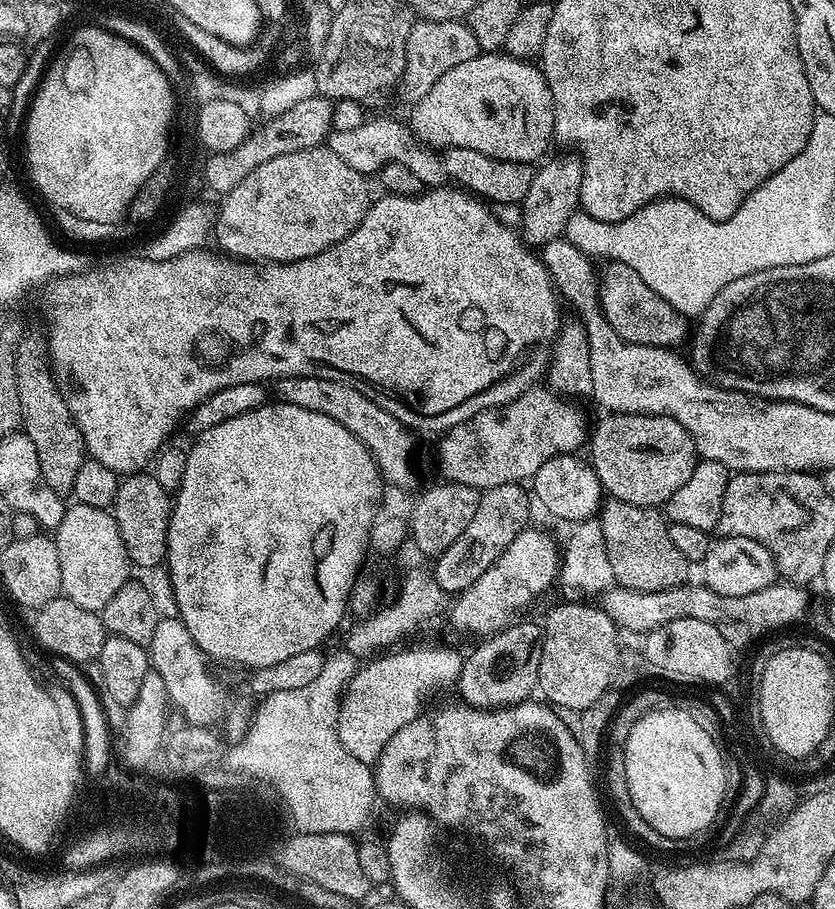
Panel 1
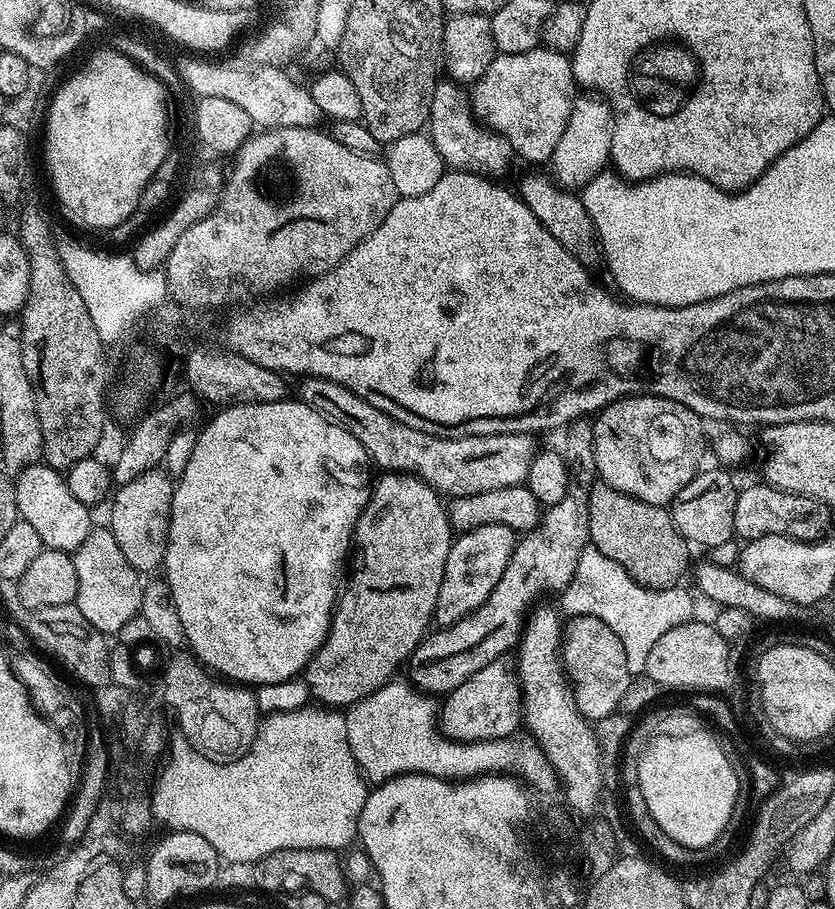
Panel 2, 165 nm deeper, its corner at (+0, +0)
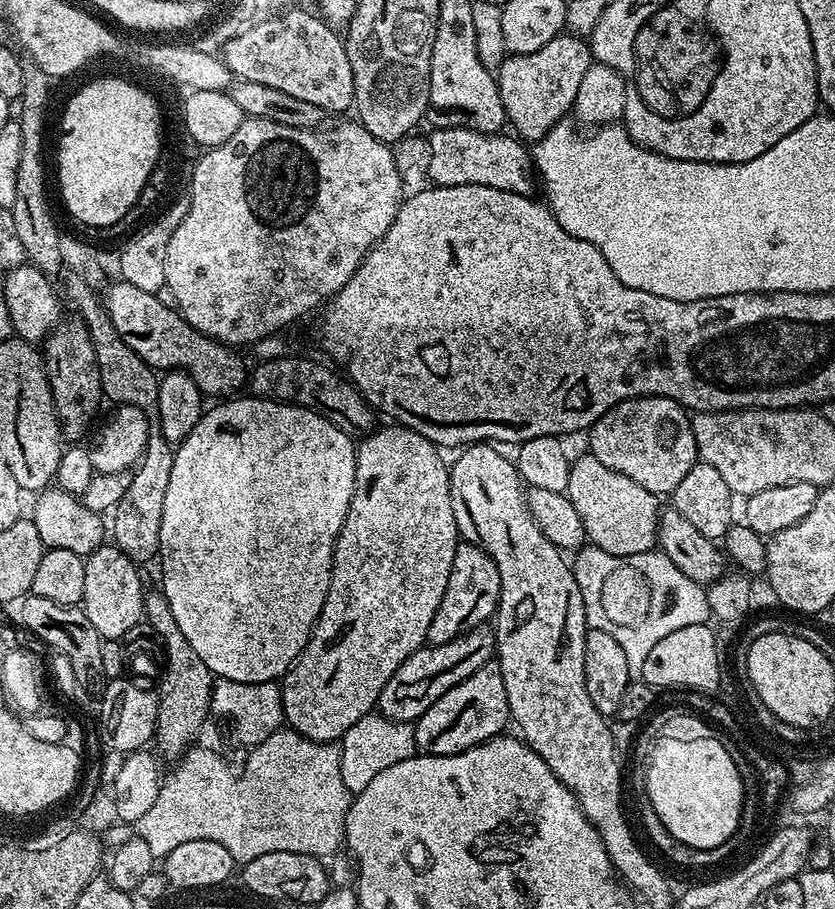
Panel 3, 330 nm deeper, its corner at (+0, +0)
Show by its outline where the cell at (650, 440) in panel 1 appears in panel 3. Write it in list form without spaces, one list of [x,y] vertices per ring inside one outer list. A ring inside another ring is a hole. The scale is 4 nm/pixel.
[[[635,396],[633,400],[623,400],[614,405],[602,418],[598,418],[587,429],[589,453],[598,462],[610,466],[610,470],[618,470],[618,474],[626,474],[638,486],[646,486],[655,496],[664,498],[676,489],[678,482],[690,474],[690,470],[698,462],[696,439],[689,413],[678,402],[665,396]]]

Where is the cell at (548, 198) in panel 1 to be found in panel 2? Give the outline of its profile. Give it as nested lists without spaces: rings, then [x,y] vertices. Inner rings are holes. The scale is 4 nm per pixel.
[[[580,94],[572,101],[570,118],[562,139],[554,146],[550,161],[551,175],[556,183],[565,190],[580,190],[595,176],[609,167],[612,154],[612,110],[603,99],[592,94]]]

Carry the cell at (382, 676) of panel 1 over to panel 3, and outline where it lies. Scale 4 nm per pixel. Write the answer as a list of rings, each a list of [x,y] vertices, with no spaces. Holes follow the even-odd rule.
[[[371,712],[350,726],[350,730],[340,740],[340,765],[342,780],[349,793],[361,792],[383,770],[406,761],[417,753],[415,727],[407,721],[392,721],[387,716]]]

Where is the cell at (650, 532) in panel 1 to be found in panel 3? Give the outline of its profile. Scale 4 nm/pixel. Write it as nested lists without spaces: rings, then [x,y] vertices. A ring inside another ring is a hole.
[[[590,454],[577,456],[572,460],[566,494],[570,502],[574,502],[574,510],[578,510],[578,516],[582,518],[586,540],[591,547],[606,550],[606,554],[615,556],[642,554],[657,547],[662,511],[661,497],[646,490],[646,486],[638,486],[638,482],[626,478],[626,474],[610,470],[610,466],[598,462],[598,458]]]

